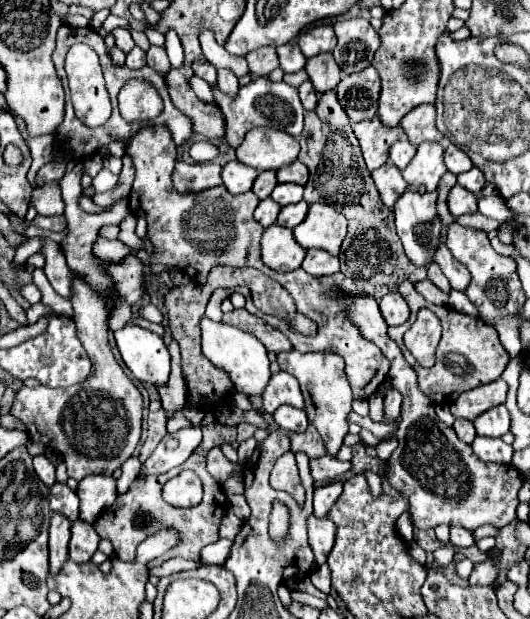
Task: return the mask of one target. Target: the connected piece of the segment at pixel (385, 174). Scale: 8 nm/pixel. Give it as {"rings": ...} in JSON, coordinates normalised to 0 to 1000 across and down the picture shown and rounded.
{"rings":[[[728,262],[713,275],[706,275],[702,288],[706,288],[706,297],[717,310],[721,326],[732,336],[740,336],[747,330],[747,323],[758,317],[758,310],[770,307],[770,294],[762,294],[758,278],[740,262]]]}

